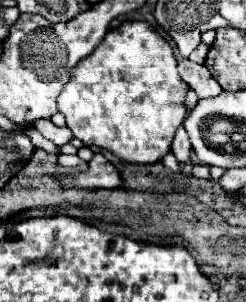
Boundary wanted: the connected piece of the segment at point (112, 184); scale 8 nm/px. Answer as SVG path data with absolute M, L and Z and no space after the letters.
M95 153L89 161L89 169L85 173L73 171L73 175L65 177L65 183L81 183L81 187L105 187L115 189L121 185L121 175L115 171L115 167L101 155Z

